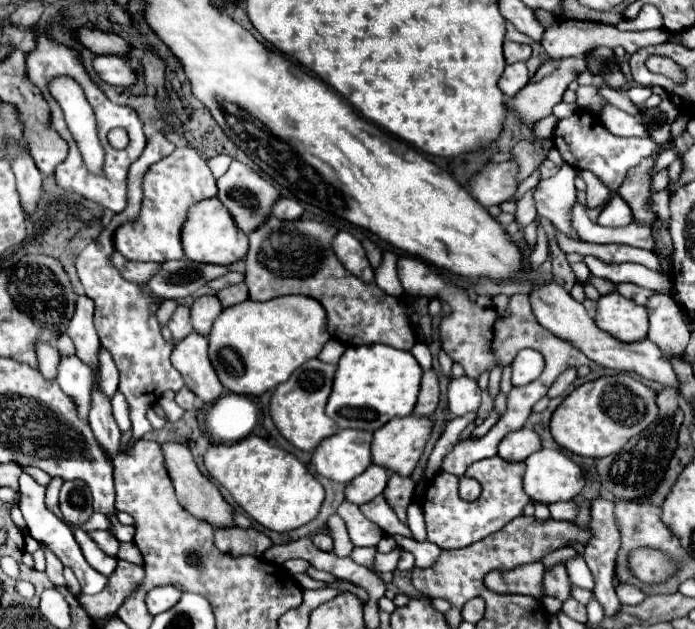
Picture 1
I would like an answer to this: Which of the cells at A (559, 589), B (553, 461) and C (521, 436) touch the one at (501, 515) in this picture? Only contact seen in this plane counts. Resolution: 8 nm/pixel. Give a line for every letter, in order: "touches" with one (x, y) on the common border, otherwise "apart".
A: apart
B: touches (522, 483)
C: touches (508, 460)

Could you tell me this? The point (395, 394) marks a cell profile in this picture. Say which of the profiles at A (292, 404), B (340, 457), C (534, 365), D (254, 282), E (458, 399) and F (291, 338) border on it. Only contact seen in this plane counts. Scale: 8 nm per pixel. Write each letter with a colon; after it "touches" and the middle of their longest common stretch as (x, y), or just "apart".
A: touches (328, 398)
B: touches (357, 429)
C: apart
D: touches (380, 343)
E: apart
F: apart

